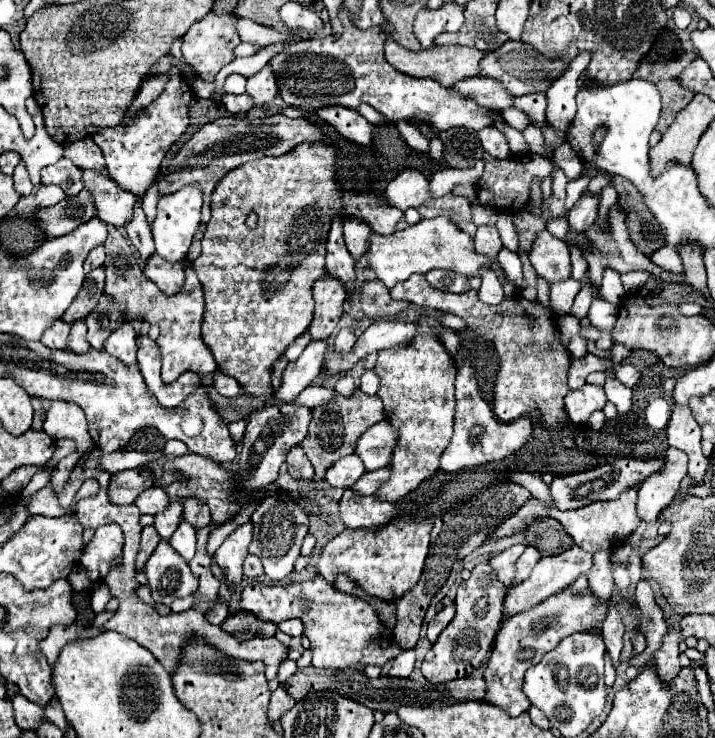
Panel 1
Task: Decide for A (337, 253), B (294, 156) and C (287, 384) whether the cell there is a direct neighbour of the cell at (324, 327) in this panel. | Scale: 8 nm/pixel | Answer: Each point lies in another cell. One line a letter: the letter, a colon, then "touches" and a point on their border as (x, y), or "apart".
A: touches (339, 278)
B: touches (313, 299)
C: touches (321, 338)

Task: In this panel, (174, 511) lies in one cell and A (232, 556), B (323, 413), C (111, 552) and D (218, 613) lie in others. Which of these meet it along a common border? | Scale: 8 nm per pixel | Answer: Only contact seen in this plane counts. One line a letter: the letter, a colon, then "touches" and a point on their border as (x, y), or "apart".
A: apart
B: apart
C: apart
D: apart

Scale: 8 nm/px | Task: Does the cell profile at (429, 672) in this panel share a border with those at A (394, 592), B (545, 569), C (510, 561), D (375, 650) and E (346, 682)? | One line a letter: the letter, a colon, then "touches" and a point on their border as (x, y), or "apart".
A: apart
B: touches (503, 603)
C: touches (496, 574)
D: apart
E: touches (454, 679)

